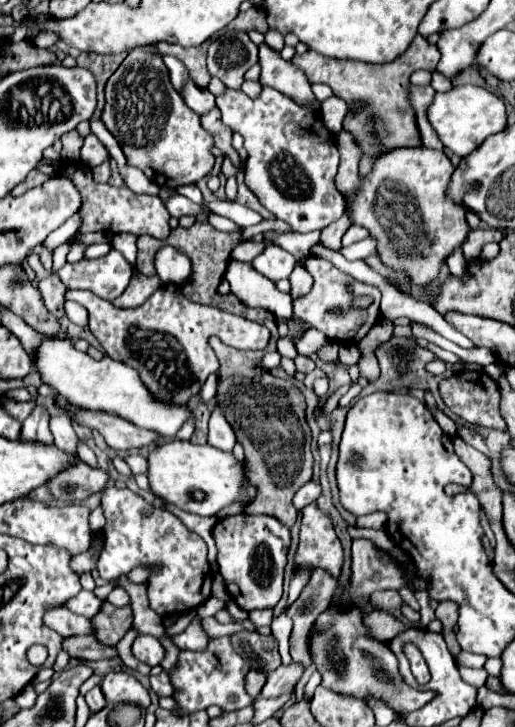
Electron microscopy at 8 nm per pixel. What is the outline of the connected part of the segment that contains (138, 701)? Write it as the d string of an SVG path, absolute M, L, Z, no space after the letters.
M110 672L102 678L100 684L104 698L108 702L120 704L120 702L132 702L136 706L146 708L150 704L148 690L128 672Z

